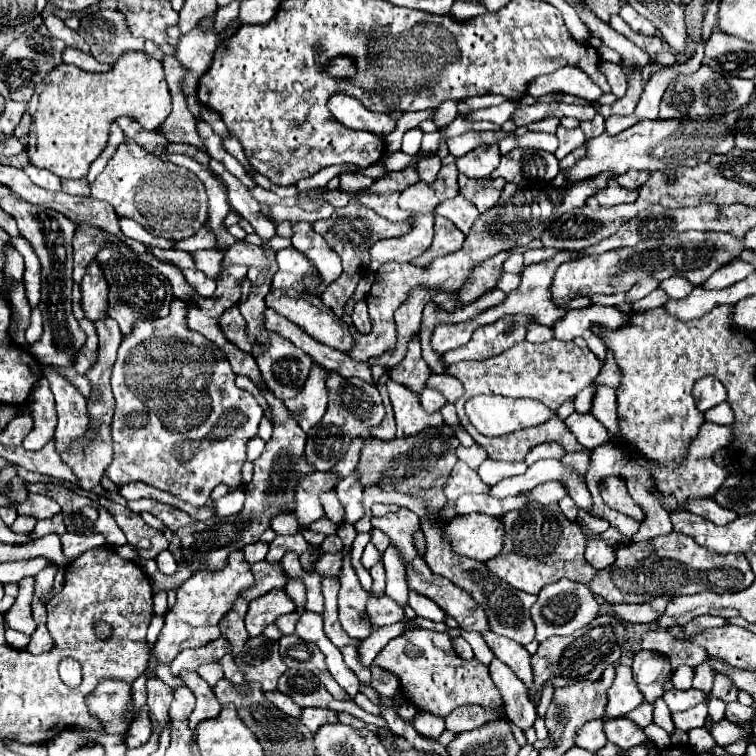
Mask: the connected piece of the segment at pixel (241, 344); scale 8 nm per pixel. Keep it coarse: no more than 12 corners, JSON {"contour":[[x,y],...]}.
{"contour":[[238,304],[224,310],[220,328],[228,342],[250,352]]}

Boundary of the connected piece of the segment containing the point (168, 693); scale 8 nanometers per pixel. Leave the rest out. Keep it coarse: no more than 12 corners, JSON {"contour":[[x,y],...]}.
{"contour":[[148,678],[148,706],[154,732],[168,722],[174,690]]}

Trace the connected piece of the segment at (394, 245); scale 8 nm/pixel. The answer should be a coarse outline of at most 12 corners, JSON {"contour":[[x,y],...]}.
{"contour":[[432,214],[400,238],[374,242],[372,258],[412,262],[432,244]]}

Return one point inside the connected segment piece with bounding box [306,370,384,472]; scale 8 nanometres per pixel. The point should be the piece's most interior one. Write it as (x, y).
(354, 407)

